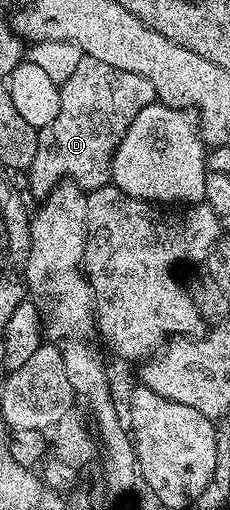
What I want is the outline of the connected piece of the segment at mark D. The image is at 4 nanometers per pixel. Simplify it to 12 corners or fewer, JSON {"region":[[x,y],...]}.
{"region":[[84,55],[39,128],[28,187],[110,183],[114,148],[157,102],[146,77]]}

